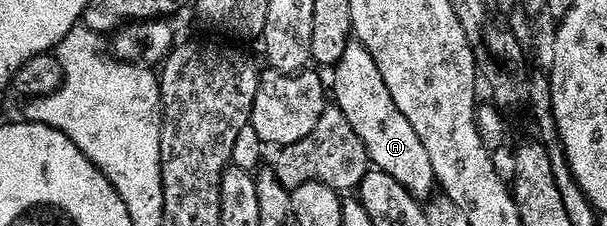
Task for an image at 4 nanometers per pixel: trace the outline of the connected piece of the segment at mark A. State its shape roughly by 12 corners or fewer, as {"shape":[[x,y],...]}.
{"shape":[[374,59],[332,84],[369,163],[415,198],[435,191],[428,150]]}

